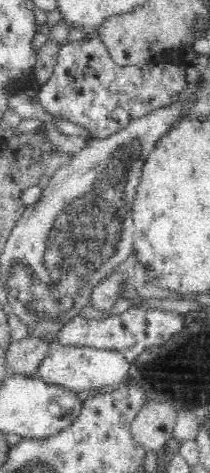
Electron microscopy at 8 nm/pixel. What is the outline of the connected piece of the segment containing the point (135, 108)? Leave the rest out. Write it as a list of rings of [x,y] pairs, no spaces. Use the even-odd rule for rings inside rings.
[[[92,35],[87,40],[65,42],[60,46],[52,76],[44,85],[41,85],[38,99],[50,115],[67,119],[76,127],[88,131],[86,139],[91,140],[104,139],[123,128],[132,119],[143,116],[154,108],[170,105],[186,89],[188,89],[186,67],[176,67],[166,63],[142,65],[142,67],[118,65],[110,57],[110,52],[100,37]]]

